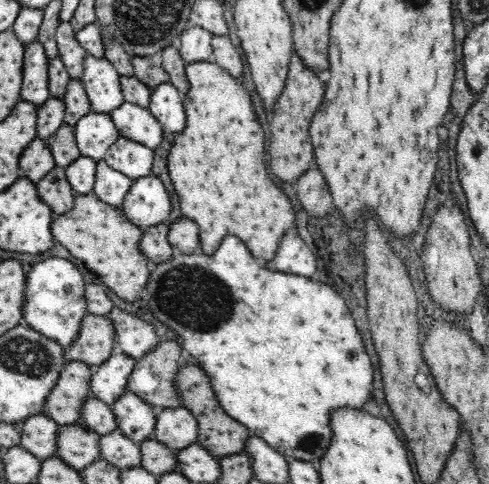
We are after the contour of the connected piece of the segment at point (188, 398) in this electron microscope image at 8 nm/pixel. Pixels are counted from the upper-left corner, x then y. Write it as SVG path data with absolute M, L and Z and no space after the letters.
M189 363L181 365L176 372L174 385L180 395L181 406L186 407L196 417L196 423L198 423L197 442L200 445L208 449L215 458L244 453L246 440L248 440L248 436L252 435L252 432L241 422L228 416L228 413L220 406L212 390L212 383L202 367Z

